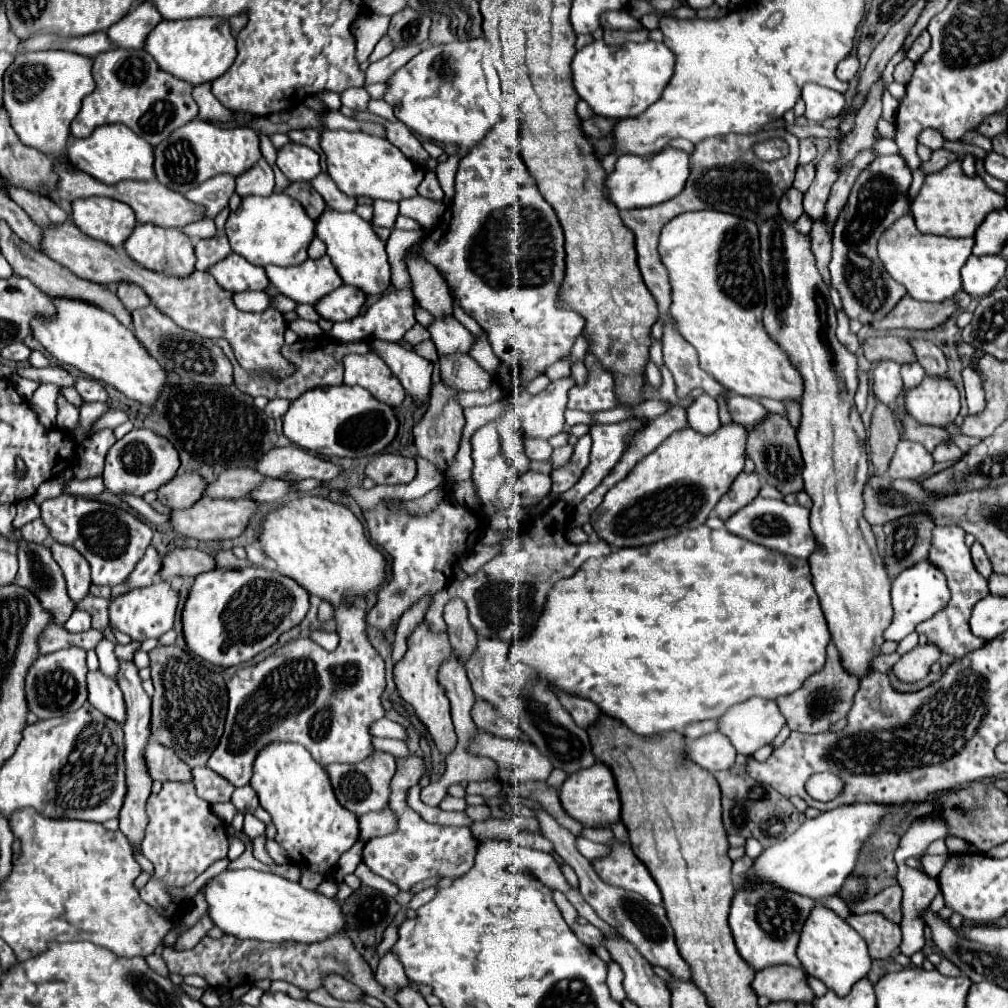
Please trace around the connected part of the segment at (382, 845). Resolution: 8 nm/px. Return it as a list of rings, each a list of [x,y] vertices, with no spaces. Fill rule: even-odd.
[[[408,754],[396,762],[396,774],[390,782],[390,810],[396,814],[398,826],[394,832],[386,836],[378,836],[368,840],[362,852],[362,862],[378,876],[396,884],[402,892],[412,888],[416,882],[426,878],[458,878],[468,872],[474,864],[478,840],[470,832],[470,828],[458,826],[438,826],[424,822],[406,803],[406,791],[418,784],[425,773],[424,758]]]

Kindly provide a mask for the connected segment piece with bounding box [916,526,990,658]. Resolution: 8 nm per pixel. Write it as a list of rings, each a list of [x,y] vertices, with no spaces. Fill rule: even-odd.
[[[936,526],[932,532],[932,546],[930,546],[928,560],[946,576],[948,588],[950,588],[950,604],[942,612],[936,612],[930,620],[924,620],[922,624],[918,624],[916,632],[926,634],[928,644],[938,646],[944,654],[952,658],[960,658],[970,650],[982,648],[984,642],[982,638],[976,638],[970,632],[968,618],[974,604],[982,600],[986,594],[990,594],[990,590],[988,590],[988,580],[972,564],[970,548],[964,544],[964,530],[958,526]]]

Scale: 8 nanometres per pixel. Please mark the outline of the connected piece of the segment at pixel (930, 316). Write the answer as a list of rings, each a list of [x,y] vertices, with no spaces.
[[[958,292],[954,298],[946,302],[918,302],[908,294],[896,304],[896,308],[880,322],[872,326],[876,330],[892,330],[892,328],[914,328],[914,330],[928,330],[944,324],[956,308],[966,308],[970,304],[970,294]]]

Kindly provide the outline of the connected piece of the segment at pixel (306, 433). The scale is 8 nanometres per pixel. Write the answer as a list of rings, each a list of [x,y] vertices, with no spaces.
[[[346,384],[312,388],[310,392],[304,392],[298,400],[290,402],[290,408],[282,420],[284,434],[290,442],[320,456],[338,458],[374,456],[394,440],[398,430],[398,418],[390,406],[376,400],[362,386]]]

